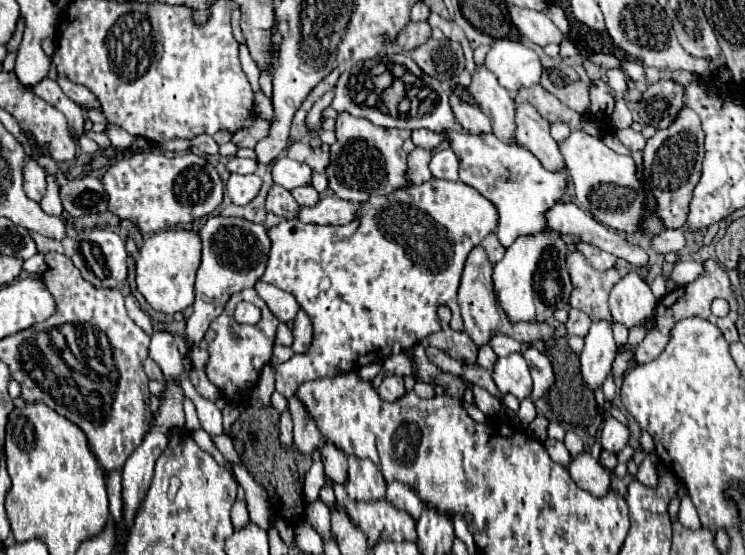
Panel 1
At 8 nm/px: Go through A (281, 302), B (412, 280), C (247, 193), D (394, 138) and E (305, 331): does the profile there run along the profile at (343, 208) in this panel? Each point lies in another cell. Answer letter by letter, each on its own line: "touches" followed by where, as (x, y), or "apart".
A: apart
B: touches (330, 224)
C: apart
D: touches (345, 199)
E: apart

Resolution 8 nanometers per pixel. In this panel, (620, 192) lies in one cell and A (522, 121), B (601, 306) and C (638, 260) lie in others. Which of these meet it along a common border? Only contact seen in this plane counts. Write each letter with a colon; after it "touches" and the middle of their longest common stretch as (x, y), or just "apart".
A: touches (562, 155)
B: apart
C: touches (594, 217)

